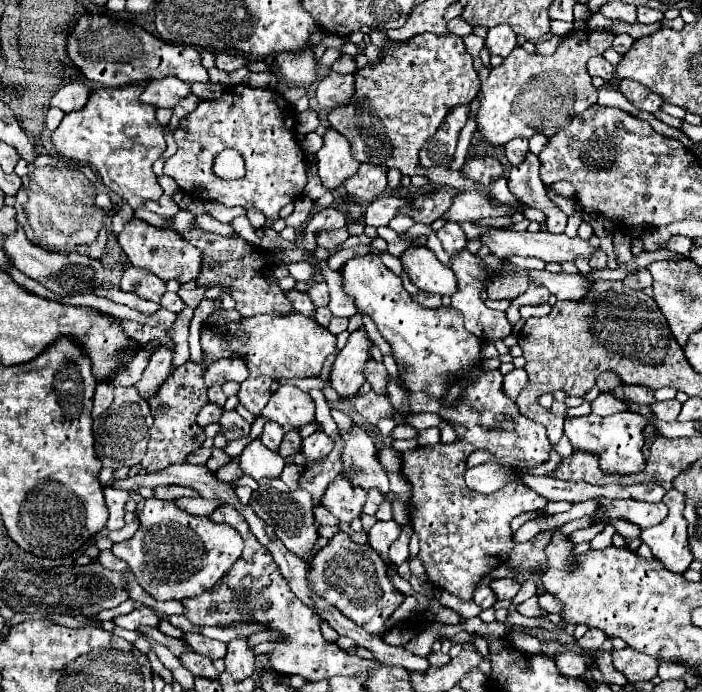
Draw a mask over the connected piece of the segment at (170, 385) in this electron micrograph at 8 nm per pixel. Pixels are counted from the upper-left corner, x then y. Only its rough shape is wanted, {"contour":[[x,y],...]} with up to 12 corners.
{"contour":[[181,365],[151,399],[147,473],[203,445],[203,367]]}

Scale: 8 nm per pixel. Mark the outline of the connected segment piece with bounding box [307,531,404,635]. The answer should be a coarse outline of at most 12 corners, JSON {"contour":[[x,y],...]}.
{"contour":[[339,531],[307,581],[373,635],[404,600],[383,559]]}

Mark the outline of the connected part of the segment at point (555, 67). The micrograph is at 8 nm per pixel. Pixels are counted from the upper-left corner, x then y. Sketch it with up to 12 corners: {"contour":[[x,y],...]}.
{"contour":[[613,31],[515,47],[481,81],[477,139],[553,137],[597,103],[589,57]]}

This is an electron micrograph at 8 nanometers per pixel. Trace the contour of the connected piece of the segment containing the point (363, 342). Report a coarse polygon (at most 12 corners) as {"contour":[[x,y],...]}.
{"contour":[[351,333],[331,369],[329,383],[343,399],[365,383],[363,367],[373,343]]}

